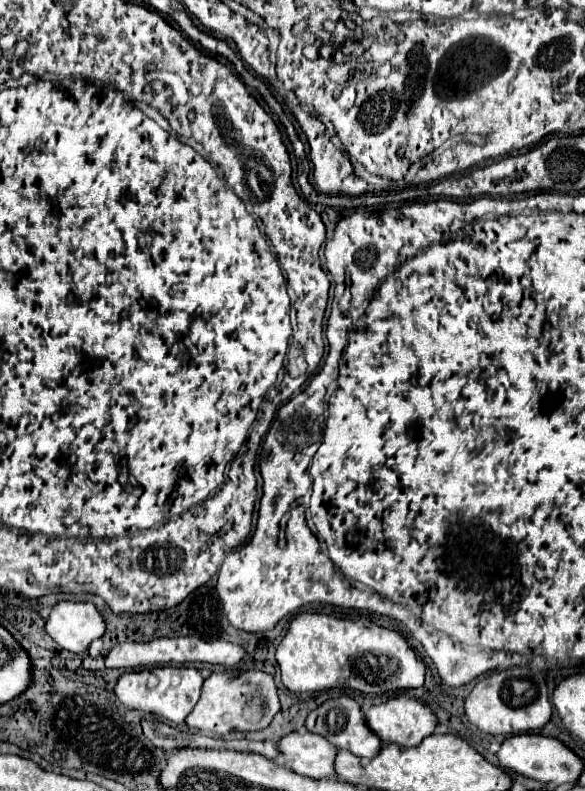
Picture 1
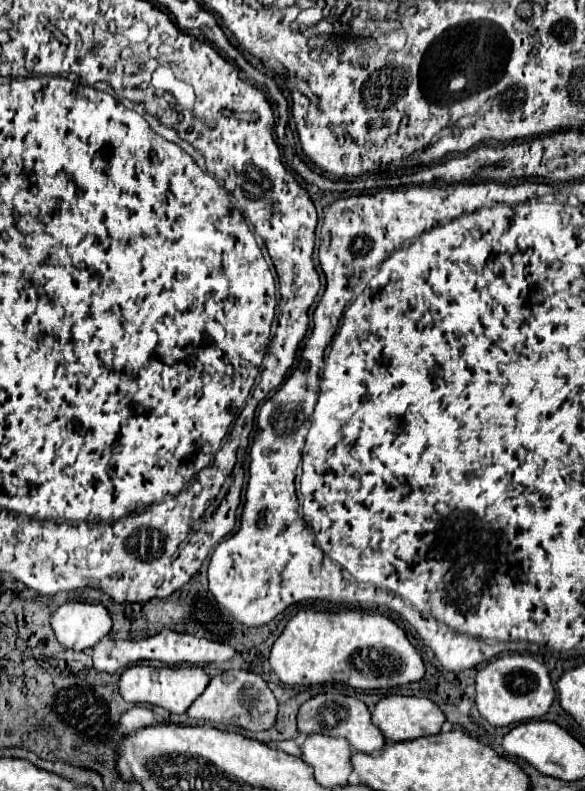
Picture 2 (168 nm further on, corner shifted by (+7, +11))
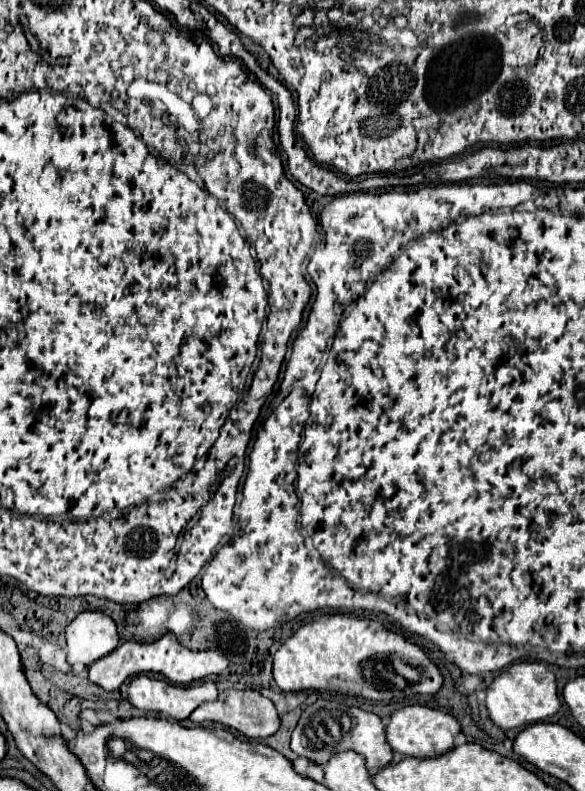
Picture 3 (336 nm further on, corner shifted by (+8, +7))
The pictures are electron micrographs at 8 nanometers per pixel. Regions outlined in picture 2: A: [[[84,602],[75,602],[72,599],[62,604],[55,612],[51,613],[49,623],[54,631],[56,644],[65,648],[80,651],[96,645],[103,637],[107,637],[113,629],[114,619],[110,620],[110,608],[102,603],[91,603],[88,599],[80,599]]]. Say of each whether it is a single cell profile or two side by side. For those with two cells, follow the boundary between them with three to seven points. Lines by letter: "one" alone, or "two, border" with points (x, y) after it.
A: one

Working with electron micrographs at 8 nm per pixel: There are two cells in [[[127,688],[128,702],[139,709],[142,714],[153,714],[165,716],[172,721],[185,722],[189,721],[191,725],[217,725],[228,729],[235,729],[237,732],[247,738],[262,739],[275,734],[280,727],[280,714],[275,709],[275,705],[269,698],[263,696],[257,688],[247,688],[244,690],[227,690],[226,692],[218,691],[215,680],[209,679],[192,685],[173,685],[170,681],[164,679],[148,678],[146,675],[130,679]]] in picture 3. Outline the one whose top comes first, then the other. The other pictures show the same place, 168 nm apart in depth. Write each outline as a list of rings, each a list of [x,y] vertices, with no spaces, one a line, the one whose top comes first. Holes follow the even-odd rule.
[[[146,675],[130,679],[127,688],[128,702],[139,709],[142,714],[153,714],[165,716],[172,721],[185,722],[188,720],[193,710],[205,702],[217,700],[220,692],[217,689],[215,680],[209,679],[192,685],[173,685],[170,681],[164,679],[148,678]]]
[[[257,688],[244,690],[221,691],[217,700],[205,702],[190,714],[187,721],[191,725],[217,725],[228,729],[235,729],[247,738],[262,739],[275,734],[280,727],[280,714],[269,698],[263,696]]]

